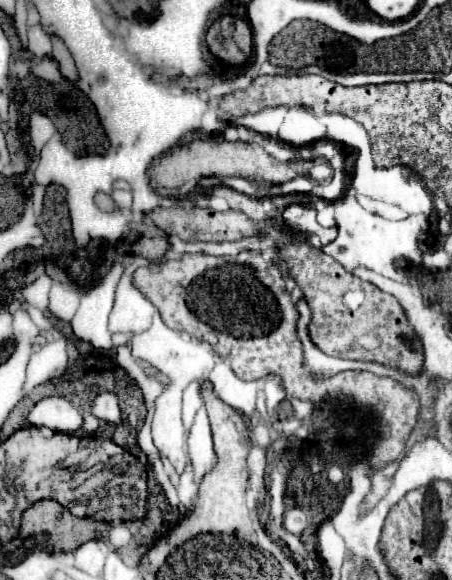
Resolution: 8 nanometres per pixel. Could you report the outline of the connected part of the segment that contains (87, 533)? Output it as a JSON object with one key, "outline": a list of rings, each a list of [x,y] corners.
{"outline":[[[41,500],[39,504],[35,504],[35,506],[31,506],[29,510],[23,512],[19,536],[21,538],[29,538],[33,534],[41,534],[43,532],[43,534],[49,536],[49,544],[55,550],[59,550],[59,552],[73,552],[75,548],[79,548],[87,540],[93,540],[93,538],[107,540],[111,528],[113,528],[113,524],[109,524],[109,522],[97,522],[97,520],[91,520],[91,518],[75,518],[73,514],[69,514],[67,508],[63,508],[55,500]]]}

